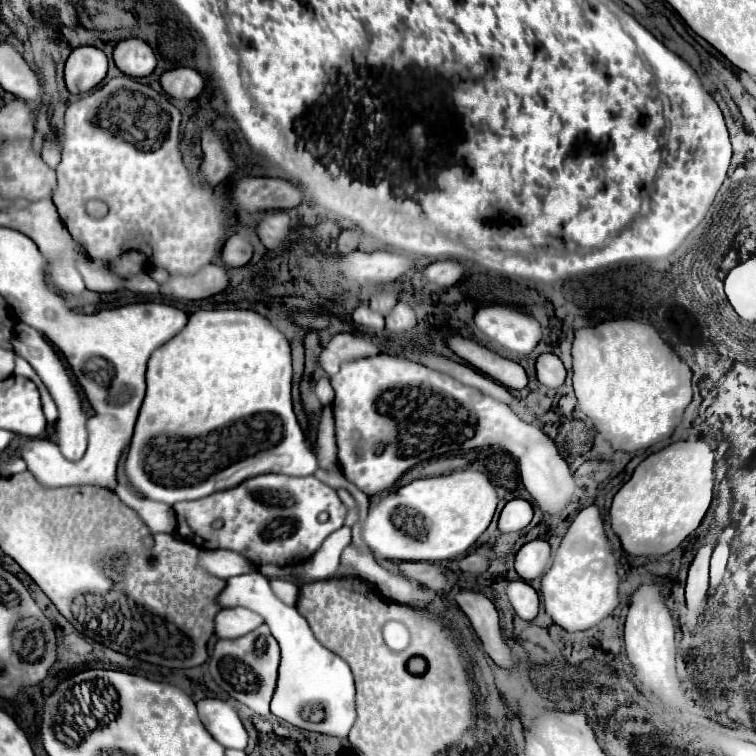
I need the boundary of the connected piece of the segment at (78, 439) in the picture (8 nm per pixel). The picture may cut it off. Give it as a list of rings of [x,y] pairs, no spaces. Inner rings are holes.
[[[18,323],[14,327],[14,339],[12,339],[12,347],[14,351],[24,357],[32,367],[34,371],[38,373],[38,377],[42,379],[42,383],[46,385],[46,389],[50,391],[56,407],[60,409],[60,417],[58,417],[58,445],[60,445],[60,451],[64,457],[68,457],[70,461],[78,461],[84,451],[86,451],[86,413],[82,411],[82,401],[78,397],[78,391],[76,387],[72,385],[62,361],[58,359],[58,355],[54,353],[54,349],[50,347],[50,343],[44,339],[42,333],[38,333],[36,329],[28,327],[26,323]]]

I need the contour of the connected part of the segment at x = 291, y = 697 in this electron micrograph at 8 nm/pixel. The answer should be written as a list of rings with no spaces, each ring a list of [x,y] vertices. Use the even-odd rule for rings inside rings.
[[[258,571],[230,577],[226,581],[224,591],[218,595],[218,605],[220,607],[246,607],[258,613],[264,619],[264,623],[268,623],[270,633],[274,635],[274,639],[278,641],[282,649],[278,683],[276,683],[276,691],[270,703],[272,713],[294,727],[346,739],[356,719],[352,671],[344,659],[340,659],[336,653],[332,653],[330,649],[326,649],[324,645],[316,641],[308,621],[296,611],[296,607],[284,605],[272,593],[268,579]],[[306,707],[322,709],[324,719],[302,719],[302,713]]]

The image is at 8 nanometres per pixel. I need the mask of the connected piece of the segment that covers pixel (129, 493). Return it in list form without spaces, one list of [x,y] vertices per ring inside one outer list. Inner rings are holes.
[[[118,481],[116,495],[140,515],[140,519],[148,525],[152,533],[170,533],[176,529],[174,509],[170,505],[140,497],[138,493],[134,493],[134,487],[130,487],[130,483],[126,481]]]

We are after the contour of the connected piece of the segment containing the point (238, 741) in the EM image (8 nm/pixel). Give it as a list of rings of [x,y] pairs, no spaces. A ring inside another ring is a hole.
[[[220,699],[198,701],[198,715],[206,731],[226,749],[246,749],[248,733],[238,713]]]

